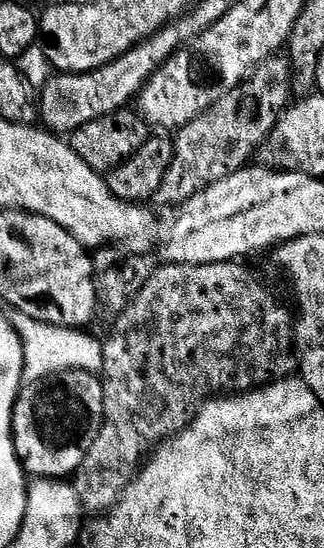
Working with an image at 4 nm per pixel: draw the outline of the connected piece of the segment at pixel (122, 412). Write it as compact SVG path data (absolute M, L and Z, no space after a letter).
M239 261L213 263L213 264L177 264L168 263L160 266L149 277L145 289L137 293L137 297L114 320L115 328L111 336L106 336L103 344L103 369L101 378L103 389L101 392L101 422L99 436L93 441L93 449L85 457L82 465L76 469L73 476L73 486L80 503L91 513L106 513L112 507L116 507L119 498L125 493L125 489L139 474L145 460L154 452L160 443L180 435L199 414L200 407L209 399L226 397L229 395L242 395L248 391L255 391L258 387L265 387L268 383L275 383L279 379L285 379L296 374L299 366L299 357L295 353L295 319L290 306L286 307L273 292L267 288L267 283L259 275L254 275L247 267L242 267Z

